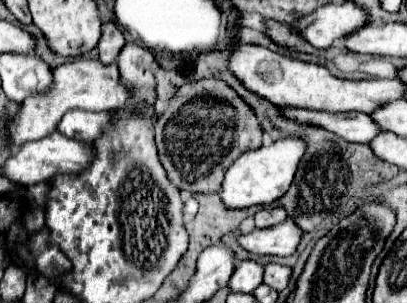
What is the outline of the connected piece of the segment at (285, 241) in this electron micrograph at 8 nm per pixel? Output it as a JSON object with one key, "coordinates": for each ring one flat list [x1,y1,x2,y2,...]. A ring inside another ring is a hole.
{"coordinates":[[284,220,270,228,256,228,240,238,240,244,254,254,292,256,302,240,304,232,294,220]]}

